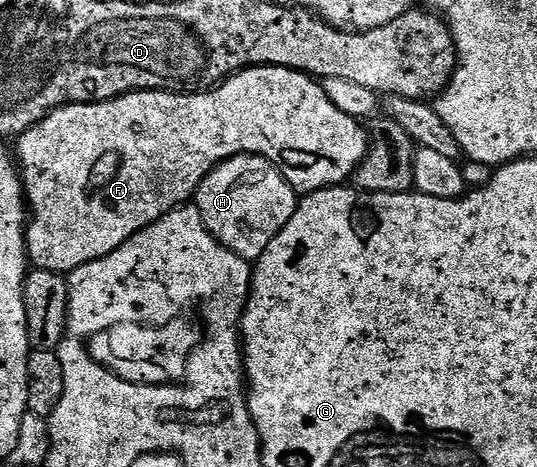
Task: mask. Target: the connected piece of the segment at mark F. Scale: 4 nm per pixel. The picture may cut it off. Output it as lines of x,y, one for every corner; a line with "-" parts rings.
255,65
241,73
227,77
217,89
208,89
205,93
161,93
159,89
145,89
139,93
125,93
111,101
97,101
91,105
63,105
55,109
42,121
36,124
17,138
18,153
16,149
16,165
20,170
22,188
28,206
28,224
26,227
26,256
29,264
35,269
47,269
53,273
69,275
74,269
79,269
84,263
100,259
116,247
120,247
132,235
136,235
144,227
156,223
164,215
189,202
200,183
220,163
229,157
263,157
275,165
284,175
284,179
294,192
299,195
315,193
321,189
342,187
353,178
358,165
366,158
368,139
365,130
360,126
359,118
344,115
340,107
336,107
319,82
308,73
301,73
288,67
275,65

